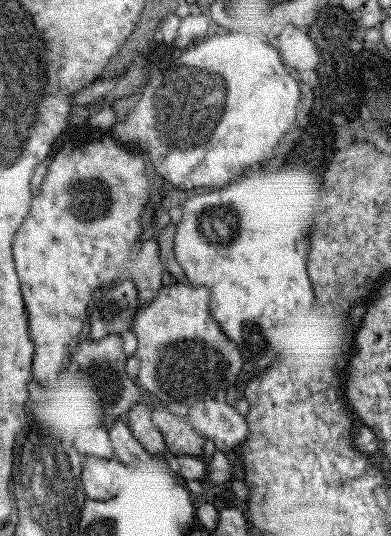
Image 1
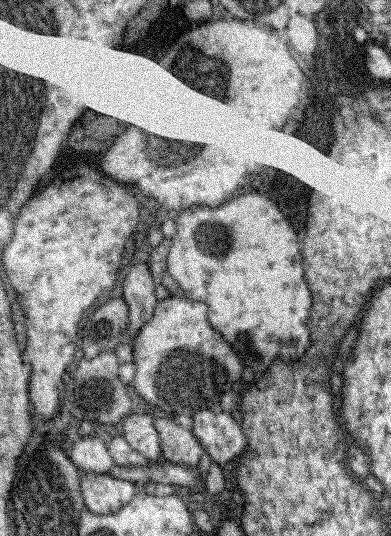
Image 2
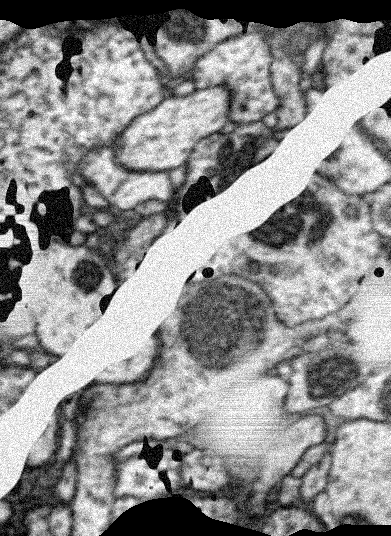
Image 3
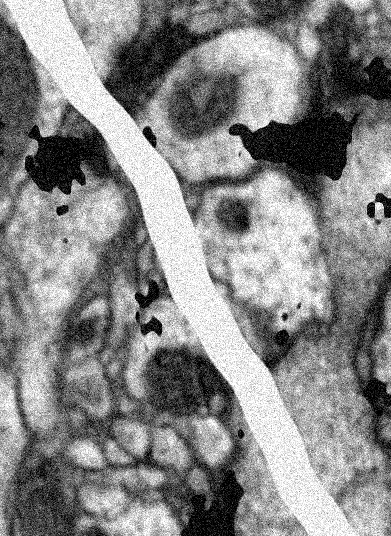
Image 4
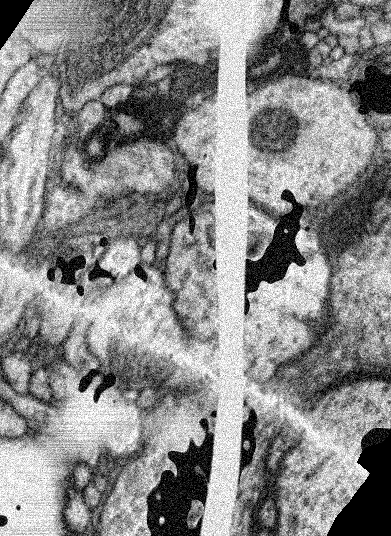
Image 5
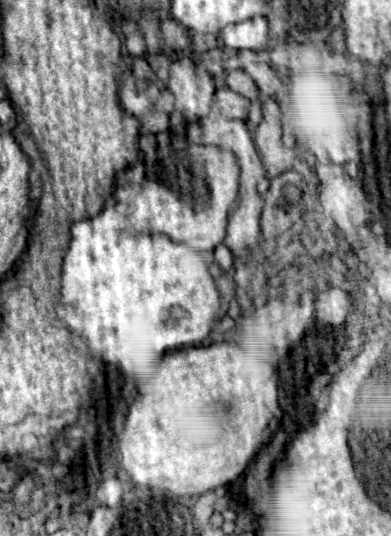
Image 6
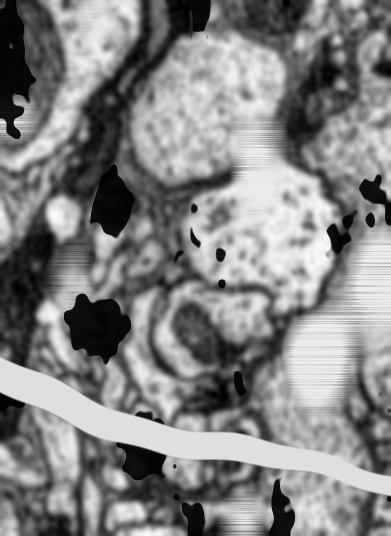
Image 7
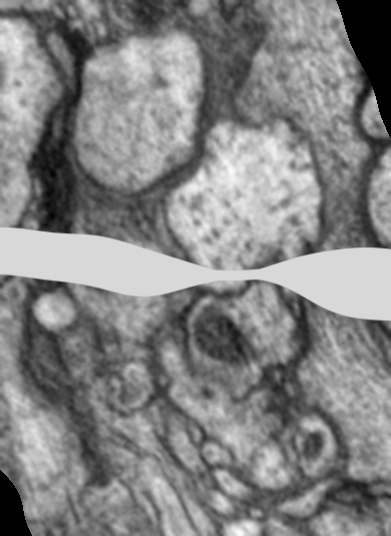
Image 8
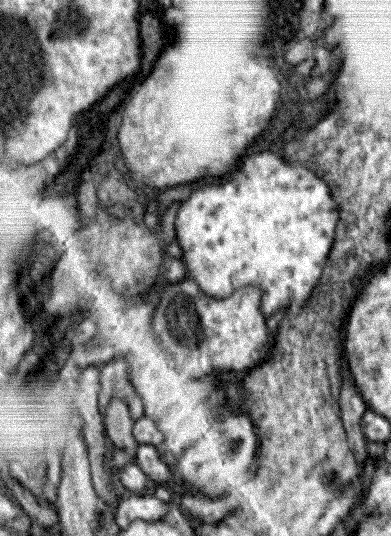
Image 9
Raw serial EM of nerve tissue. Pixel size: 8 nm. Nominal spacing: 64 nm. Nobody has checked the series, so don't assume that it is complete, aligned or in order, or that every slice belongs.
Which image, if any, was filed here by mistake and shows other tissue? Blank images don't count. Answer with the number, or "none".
3

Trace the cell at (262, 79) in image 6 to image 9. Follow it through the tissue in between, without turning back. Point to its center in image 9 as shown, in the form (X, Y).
(132, 478)

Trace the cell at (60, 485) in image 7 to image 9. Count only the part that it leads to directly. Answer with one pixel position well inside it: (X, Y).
(90, 531)

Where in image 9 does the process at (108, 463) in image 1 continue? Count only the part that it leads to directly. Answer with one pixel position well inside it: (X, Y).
(148, 509)

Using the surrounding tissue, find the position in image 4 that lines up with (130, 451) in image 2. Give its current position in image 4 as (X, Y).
(119, 451)

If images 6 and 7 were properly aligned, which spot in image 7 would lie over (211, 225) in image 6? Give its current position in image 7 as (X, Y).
(178, 302)

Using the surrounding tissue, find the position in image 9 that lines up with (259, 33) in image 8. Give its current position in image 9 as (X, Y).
(335, 106)

